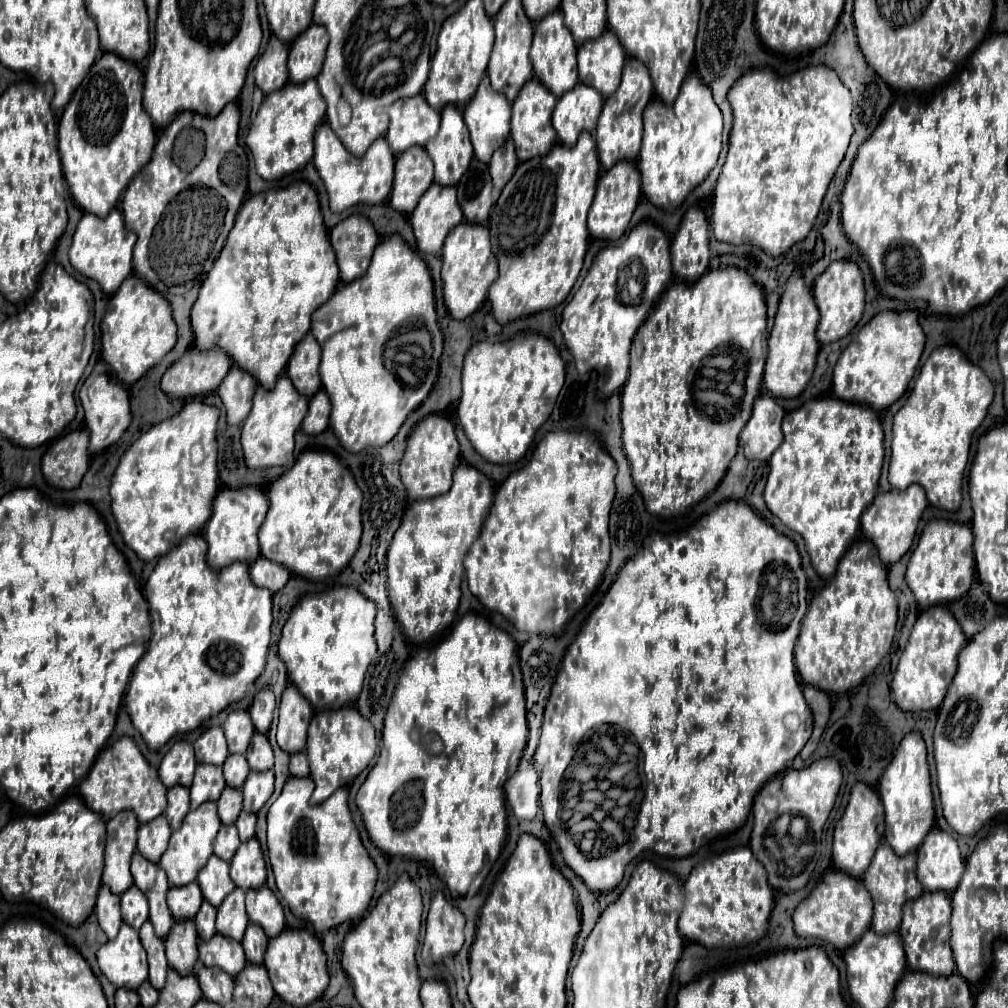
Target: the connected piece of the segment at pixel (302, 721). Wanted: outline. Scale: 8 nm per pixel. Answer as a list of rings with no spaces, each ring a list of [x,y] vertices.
[[[292,686],[284,690],[278,718],[278,746],[288,752],[302,752],[306,748],[306,732],[312,720],[310,702]]]

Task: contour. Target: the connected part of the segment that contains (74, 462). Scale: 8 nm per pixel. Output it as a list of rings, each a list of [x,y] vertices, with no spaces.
[[[74,430],[56,440],[42,458],[42,474],[58,490],[78,488],[88,470],[88,434]]]

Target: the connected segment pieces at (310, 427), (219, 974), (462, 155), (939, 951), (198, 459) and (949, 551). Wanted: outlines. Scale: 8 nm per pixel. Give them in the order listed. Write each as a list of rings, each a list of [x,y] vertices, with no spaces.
[[[324,390],[314,394],[308,404],[308,414],[302,422],[302,432],[304,434],[322,434],[328,428],[328,418],[330,418],[330,400]]]
[[[200,968],[196,972],[196,980],[202,988],[202,994],[206,1000],[216,1002],[220,1006],[228,1006],[232,1002],[232,988],[234,988],[234,980],[222,972],[220,968]]]
[[[456,106],[442,110],[442,122],[438,134],[426,144],[426,152],[434,162],[436,184],[458,184],[462,172],[470,166],[472,144],[468,128],[462,120],[462,112]]]
[[[924,892],[920,898],[910,900],[904,906],[904,916],[900,924],[900,936],[906,950],[908,968],[914,972],[926,972],[934,976],[952,976],[956,966],[950,948],[950,896],[944,892]]]
[[[188,402],[180,414],[152,426],[120,458],[112,476],[112,514],[118,530],[140,560],[164,556],[188,534],[204,530],[212,500],[220,488],[216,468],[218,410],[204,402]]]
[[[930,520],[908,562],[906,582],[920,608],[938,606],[962,598],[974,580],[974,534],[966,524],[948,520]]]

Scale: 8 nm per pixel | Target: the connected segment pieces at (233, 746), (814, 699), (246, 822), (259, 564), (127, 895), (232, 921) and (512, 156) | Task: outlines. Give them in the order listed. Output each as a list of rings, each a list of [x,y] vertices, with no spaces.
[[[244,710],[232,712],[226,718],[226,724],[224,724],[224,734],[226,734],[230,754],[244,754],[252,736],[254,736],[254,732],[256,730],[252,726],[248,712],[244,712]]]
[[[810,684],[804,686],[804,698],[806,698],[806,702],[808,702],[808,706],[810,706],[812,714],[814,714],[814,732],[812,732],[810,740],[806,742],[806,746],[800,752],[800,758],[808,760],[810,754],[814,752],[814,748],[816,748],[824,728],[826,728],[826,724],[828,724],[828,718],[830,718],[830,698],[828,698],[826,692],[822,692],[822,690],[818,690],[818,688],[810,686]]]
[[[240,812],[238,820],[236,820],[236,828],[238,828],[238,834],[240,834],[242,842],[246,842],[254,836],[254,826],[256,826],[256,814]]]
[[[260,556],[254,564],[250,564],[250,576],[258,588],[266,588],[272,594],[282,590],[290,580],[290,572],[286,568],[274,564],[272,560],[266,560],[264,556]]]
[[[136,886],[122,894],[122,918],[136,930],[148,920],[148,900]]]
[[[236,888],[232,894],[224,898],[224,902],[218,906],[216,916],[216,928],[218,934],[230,938],[230,940],[242,940],[242,932],[246,932],[248,916],[244,908],[244,890]]]
[[[508,140],[500,150],[494,152],[494,156],[490,160],[490,176],[492,176],[492,184],[494,184],[494,198],[508,184],[516,166],[518,166],[516,150],[514,150],[512,140]]]

